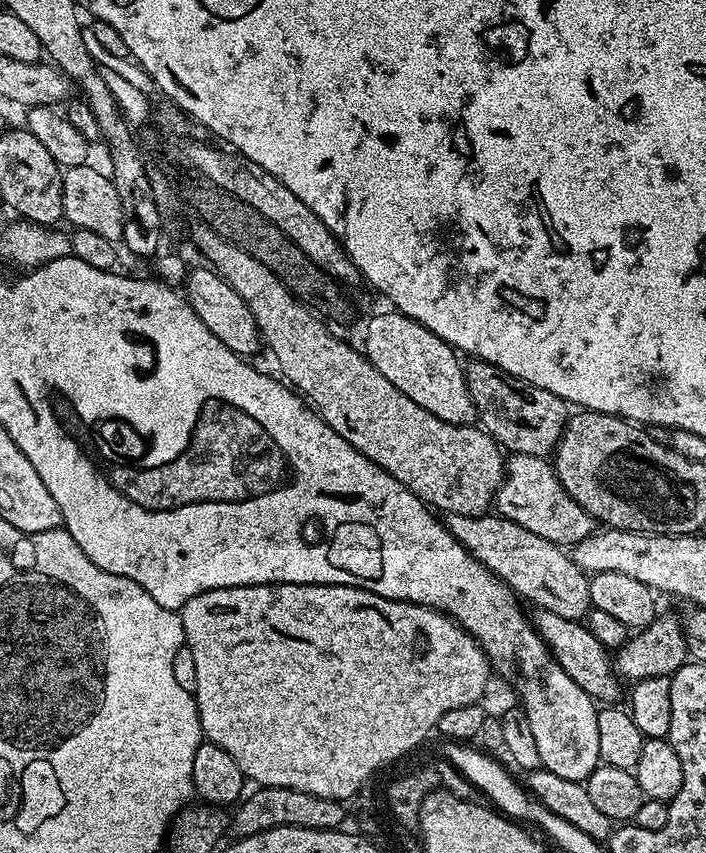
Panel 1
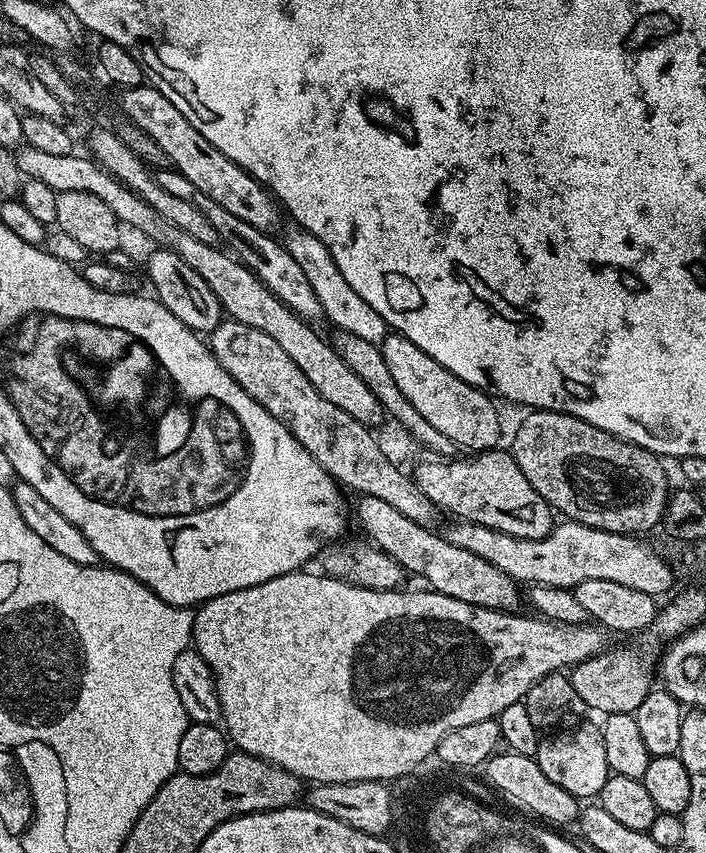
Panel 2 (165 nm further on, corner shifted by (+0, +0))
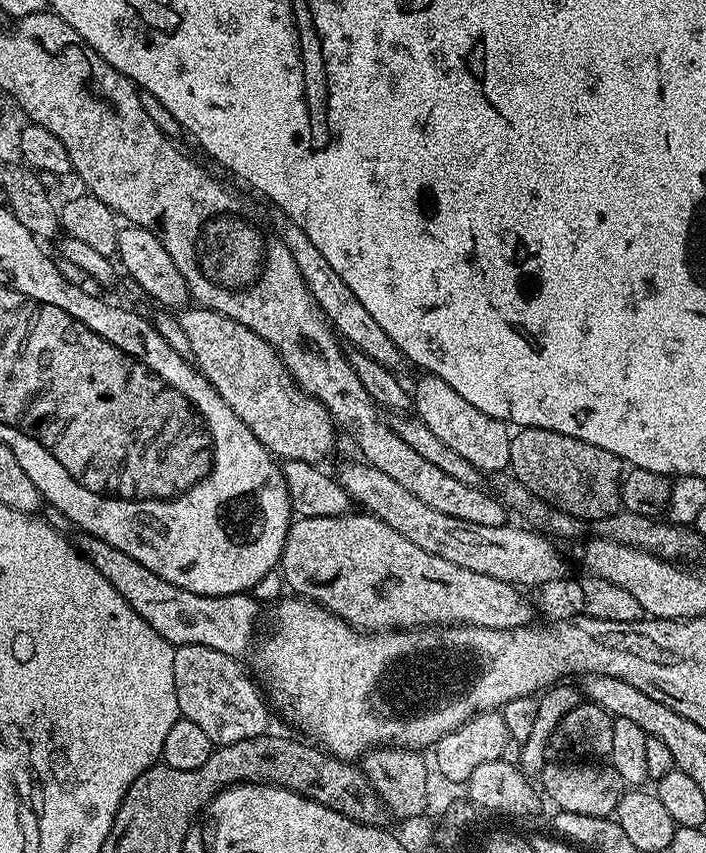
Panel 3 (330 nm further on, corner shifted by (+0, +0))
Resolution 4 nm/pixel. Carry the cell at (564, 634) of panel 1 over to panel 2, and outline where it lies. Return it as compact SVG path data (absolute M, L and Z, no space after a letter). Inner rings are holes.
M360 496L357 499L356 504L356 520L360 523L360 528L365 532L367 539L371 541L375 547L379 548L380 551L386 553L390 558L394 558L394 562L398 562L400 567L404 569L405 573L411 574L412 572L416 576L421 576L425 580L427 587L431 591L437 592L438 594L446 594L450 598L458 598L458 602L470 602L474 606L482 606L483 608L493 608L495 612L516 612L519 609L521 600L522 604L522 588L521 585L514 578L510 578L502 570L498 570L498 566L494 566L494 562L486 562L486 558L478 558L478 554L470 554L470 550L462 550L462 546L454 546L449 540L446 539L439 531L431 532L431 527L419 524L418 522L410 522L410 518L406 518L406 514L398 514L398 510L395 506L389 506L388 503L380 501L379 498L370 498L369 496Z

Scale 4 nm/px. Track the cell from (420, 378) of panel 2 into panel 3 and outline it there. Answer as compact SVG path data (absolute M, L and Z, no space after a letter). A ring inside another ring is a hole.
M431 374L421 375L421 380L414 387L414 412L426 426L430 426L441 442L446 442L450 450L455 450L470 462L470 466L479 469L482 474L495 474L505 471L511 465L510 446L513 433L505 421L490 418L482 414L478 406L470 406L454 386L442 382L442 378Z

